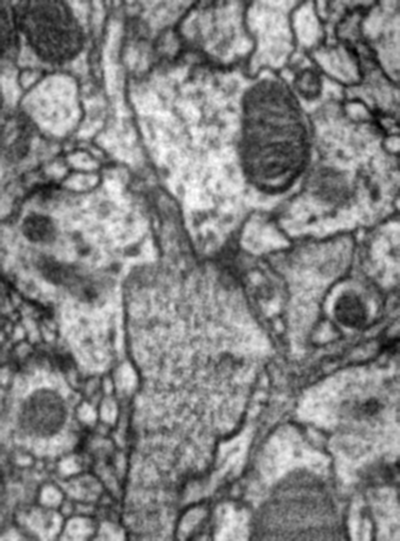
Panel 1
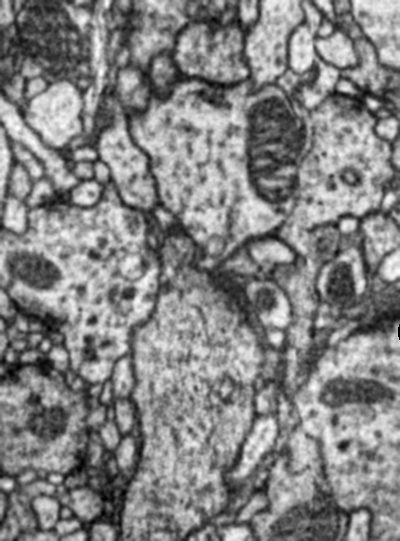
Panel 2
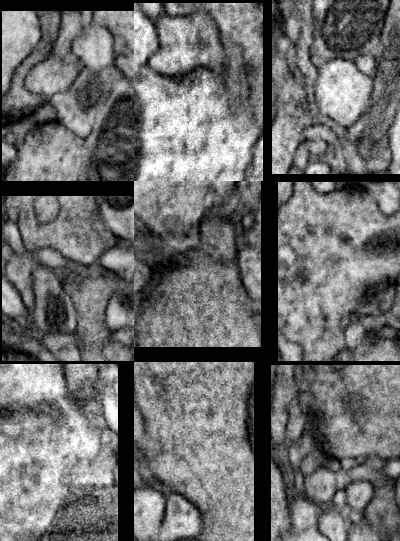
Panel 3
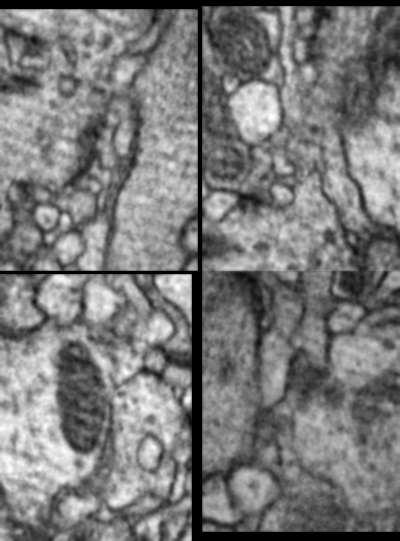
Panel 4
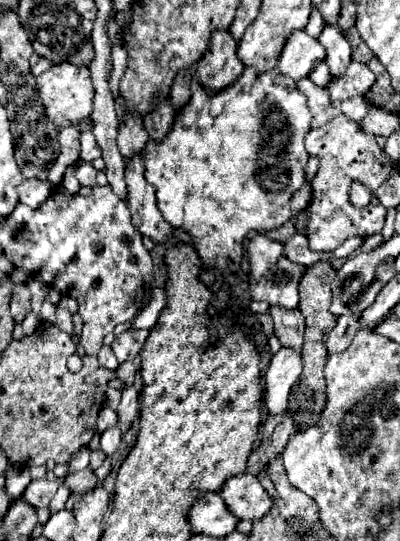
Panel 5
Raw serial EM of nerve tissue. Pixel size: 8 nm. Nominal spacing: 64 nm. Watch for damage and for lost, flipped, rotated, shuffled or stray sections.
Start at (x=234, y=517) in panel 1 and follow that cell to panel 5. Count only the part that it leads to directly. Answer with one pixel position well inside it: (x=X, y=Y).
(x=249, y=502)

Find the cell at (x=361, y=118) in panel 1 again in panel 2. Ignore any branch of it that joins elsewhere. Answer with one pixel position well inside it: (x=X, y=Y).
(x=345, y=88)

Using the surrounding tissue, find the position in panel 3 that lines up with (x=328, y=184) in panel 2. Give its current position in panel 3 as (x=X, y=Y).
(x=69, y=217)

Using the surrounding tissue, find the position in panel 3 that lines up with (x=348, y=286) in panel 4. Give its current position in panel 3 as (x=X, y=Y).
(x=58, y=316)

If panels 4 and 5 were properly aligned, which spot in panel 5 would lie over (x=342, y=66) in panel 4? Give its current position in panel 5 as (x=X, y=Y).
(x=156, y=52)

